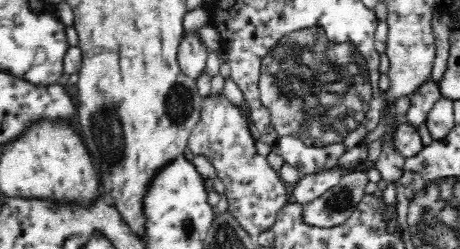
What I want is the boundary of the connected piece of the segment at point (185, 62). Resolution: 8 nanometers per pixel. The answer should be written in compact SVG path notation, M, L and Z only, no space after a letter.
M184 34L179 49L179 64L182 71L193 80L204 75L208 52L196 34Z

